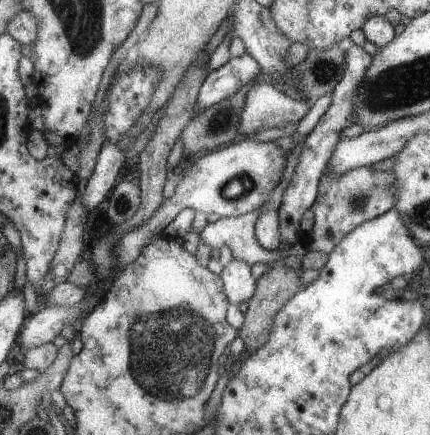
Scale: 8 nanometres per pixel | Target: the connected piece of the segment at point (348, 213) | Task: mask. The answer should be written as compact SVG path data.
M374 165L355 168L337 177L322 174L318 181L316 198L310 207L314 215L314 224L309 235L311 240L308 250L329 254L355 226L375 219L392 208L394 175L390 170L372 172L371 168Z

